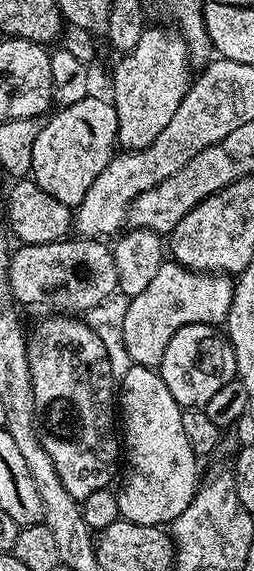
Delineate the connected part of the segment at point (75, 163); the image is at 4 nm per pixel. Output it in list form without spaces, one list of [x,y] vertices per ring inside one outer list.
[[[88,97],[68,107],[59,107],[44,122],[41,133],[37,133],[37,141],[33,141],[30,178],[41,185],[45,193],[50,193],[57,197],[57,201],[75,209],[81,201],[85,201],[89,185],[101,177],[101,169],[109,165],[116,151],[117,113],[114,102],[107,100],[106,103],[103,99]]]

